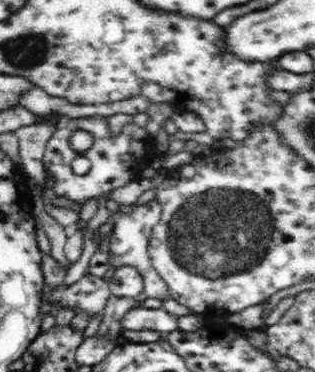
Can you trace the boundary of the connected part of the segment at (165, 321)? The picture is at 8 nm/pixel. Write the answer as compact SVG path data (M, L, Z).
M135 308L125 313L120 319L122 331L152 330L161 333L170 333L178 330L178 317L164 309Z

